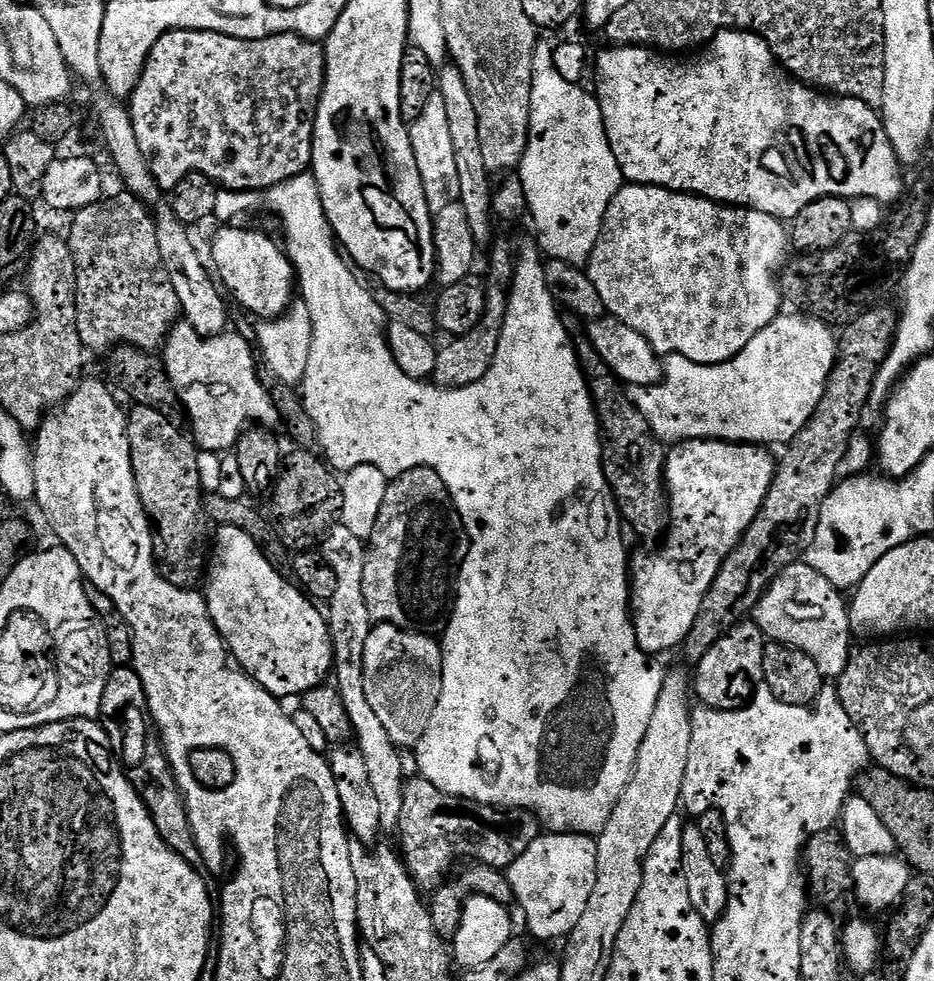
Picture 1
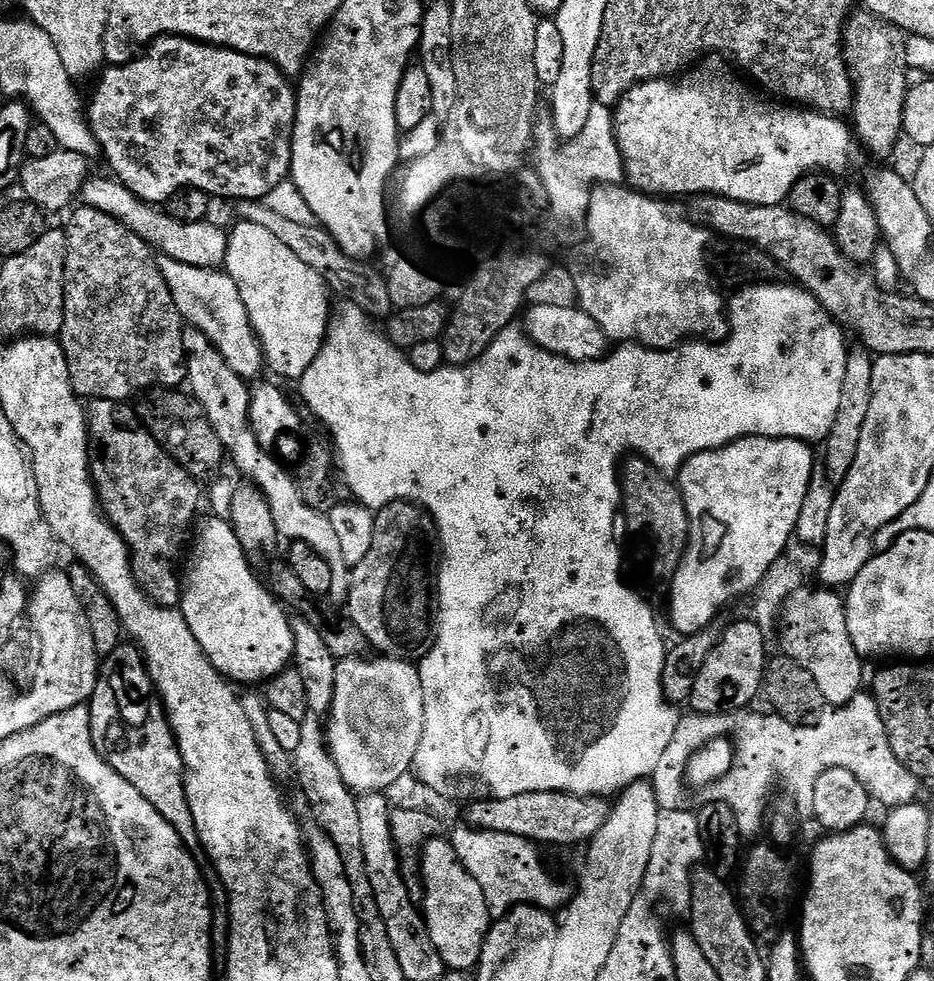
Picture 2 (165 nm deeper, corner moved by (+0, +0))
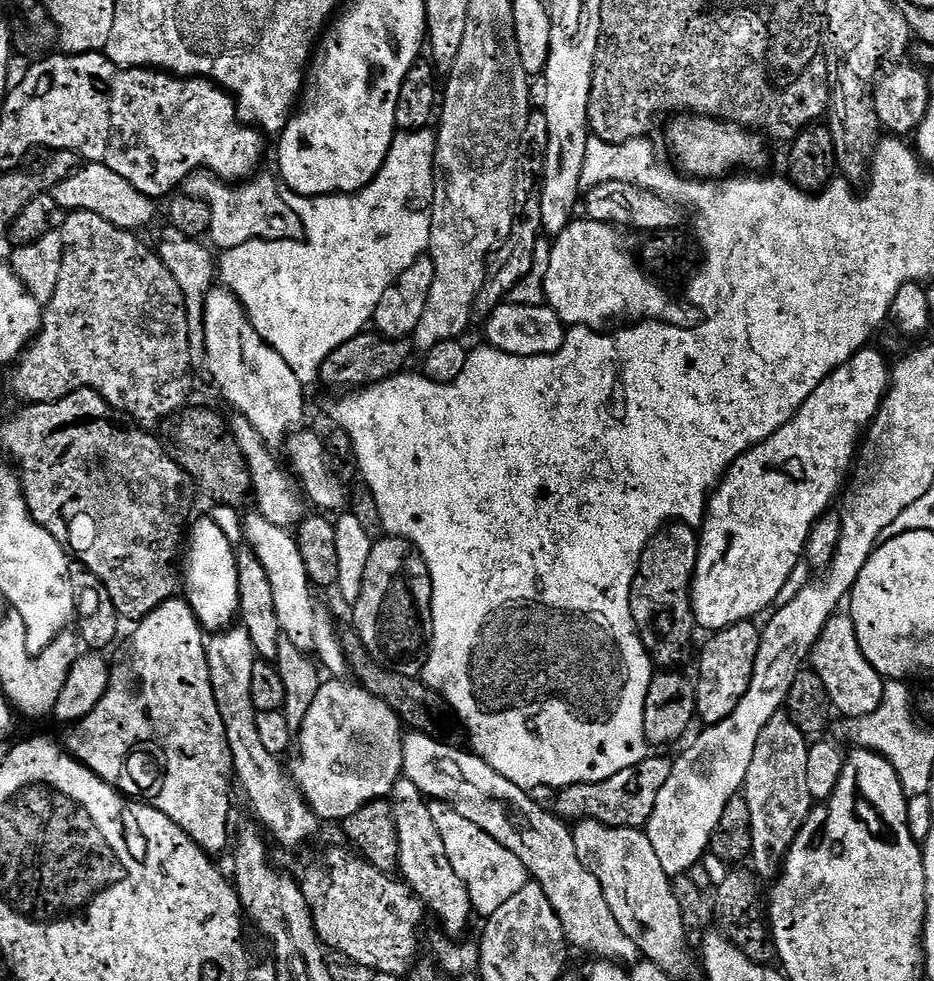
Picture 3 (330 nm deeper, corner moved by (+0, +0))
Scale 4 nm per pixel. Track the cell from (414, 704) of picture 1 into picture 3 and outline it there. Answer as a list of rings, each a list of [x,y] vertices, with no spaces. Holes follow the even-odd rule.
[[[328,678],[321,683],[313,706],[298,727],[300,753],[292,768],[290,764],[290,776],[296,779],[295,787],[299,795],[304,797],[312,813],[324,822],[342,822],[364,804],[385,799],[391,793],[392,785],[401,779],[404,770],[402,725],[396,711],[385,700],[379,700],[366,689],[348,682],[344,678]]]

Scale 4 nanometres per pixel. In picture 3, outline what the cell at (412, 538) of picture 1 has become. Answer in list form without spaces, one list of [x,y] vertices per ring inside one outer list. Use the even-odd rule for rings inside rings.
[[[385,535],[373,543],[366,578],[351,612],[356,619],[354,631],[379,664],[403,676],[423,673],[432,630],[432,579],[422,554],[410,541]]]

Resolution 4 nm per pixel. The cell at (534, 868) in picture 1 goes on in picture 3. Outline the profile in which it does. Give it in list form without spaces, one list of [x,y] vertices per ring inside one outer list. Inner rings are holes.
[[[429,803],[430,818],[434,818],[434,826],[438,826],[438,834],[442,834],[442,842],[446,842],[446,854],[450,858],[450,866],[454,866],[454,874],[462,878],[466,890],[470,894],[473,913],[477,917],[487,918],[503,906],[505,902],[514,898],[522,886],[530,882],[527,869],[506,847],[499,845],[494,838],[480,830],[469,819],[462,818],[457,810],[448,804]]]

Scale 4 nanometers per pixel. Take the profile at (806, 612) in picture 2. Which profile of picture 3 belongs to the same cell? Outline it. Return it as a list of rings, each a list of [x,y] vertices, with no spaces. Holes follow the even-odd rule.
[[[837,614],[828,619],[818,642],[812,647],[810,668],[818,674],[818,678],[822,678],[822,686],[826,686],[826,694],[832,700],[832,708],[840,711],[841,717],[855,718],[874,714],[874,710],[880,708],[886,680],[877,674],[874,666],[870,666],[870,662],[866,662],[866,654],[862,654],[862,646],[858,646],[858,634],[851,615]]]

